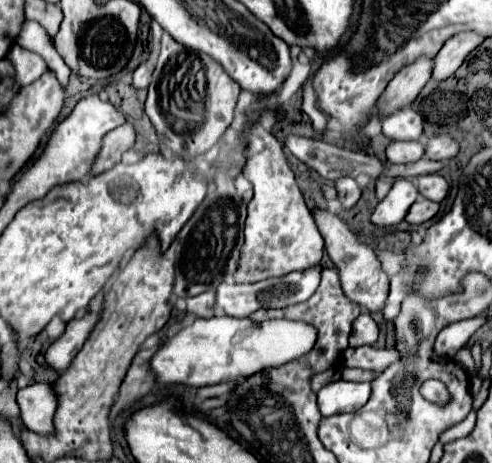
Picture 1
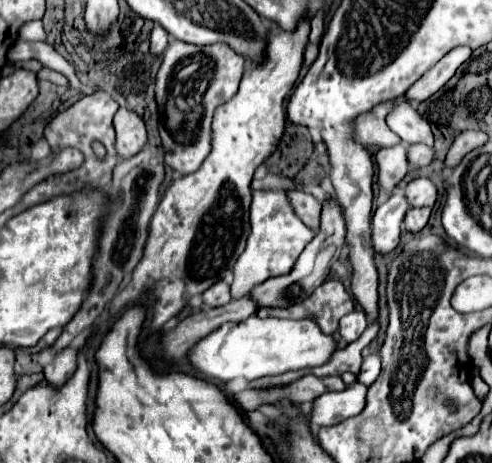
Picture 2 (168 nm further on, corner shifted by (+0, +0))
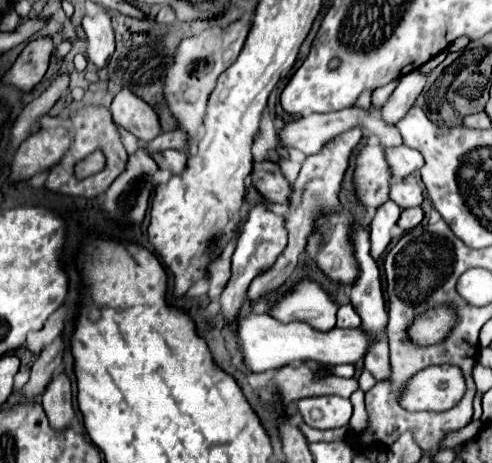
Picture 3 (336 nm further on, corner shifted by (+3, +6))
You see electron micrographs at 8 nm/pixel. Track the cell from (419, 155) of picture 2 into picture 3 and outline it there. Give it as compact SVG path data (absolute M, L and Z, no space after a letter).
M400 145L400 147L390 147L386 149L388 155L388 163L392 165L392 173L394 177L408 177L410 173L418 171L424 165L424 157L420 155L420 151L408 147L408 145Z

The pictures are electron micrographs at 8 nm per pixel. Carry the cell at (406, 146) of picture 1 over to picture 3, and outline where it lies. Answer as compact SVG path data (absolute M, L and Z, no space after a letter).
M378 143L366 145L358 159L356 159L356 197L368 207L380 207L384 201L388 201L388 189L390 189L392 171L384 155L384 147Z

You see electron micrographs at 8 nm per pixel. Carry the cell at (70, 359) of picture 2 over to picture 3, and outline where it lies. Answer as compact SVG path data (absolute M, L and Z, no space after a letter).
M66 373L56 375L44 395L42 395L42 405L46 411L46 417L56 425L56 429L64 429L64 425L72 423L74 411L72 411L72 383L66 377Z

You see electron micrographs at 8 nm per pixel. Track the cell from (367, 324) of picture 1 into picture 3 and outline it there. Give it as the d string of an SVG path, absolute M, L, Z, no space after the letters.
M342 305L338 309L338 323L336 325L344 327L344 329L356 329L356 327L360 327L360 317L354 311L352 305Z

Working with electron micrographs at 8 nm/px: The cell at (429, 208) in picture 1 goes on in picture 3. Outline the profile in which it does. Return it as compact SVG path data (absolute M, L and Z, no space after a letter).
M420 207L404 209L404 211L402 211L402 215L400 215L400 219L398 219L398 227L400 227L400 229L404 229L404 231L408 231L408 229L416 227L416 225L422 221L422 217L424 217L424 213L422 213L422 209L420 209Z

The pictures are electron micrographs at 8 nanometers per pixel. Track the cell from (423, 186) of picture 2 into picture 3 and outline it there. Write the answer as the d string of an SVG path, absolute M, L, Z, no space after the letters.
M412 175L404 178L400 183L392 183L390 187L390 199L398 203L398 207L408 209L408 207L418 207L424 201L422 185L414 180Z

